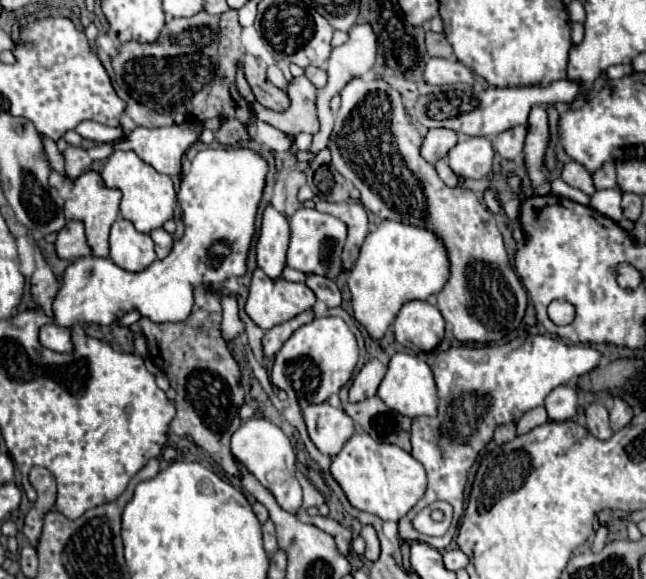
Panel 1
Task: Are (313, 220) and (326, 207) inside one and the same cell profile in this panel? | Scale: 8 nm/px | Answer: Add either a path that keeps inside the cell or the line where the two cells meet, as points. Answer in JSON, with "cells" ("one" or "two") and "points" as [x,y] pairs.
{"cells":"two","points":[[316,208],[322,213],[337,217],[346,224],[347,237],[341,254],[342,271],[344,274]]}

